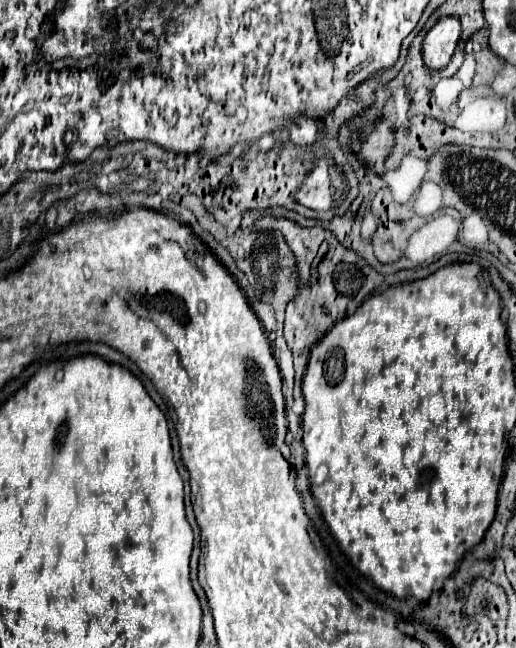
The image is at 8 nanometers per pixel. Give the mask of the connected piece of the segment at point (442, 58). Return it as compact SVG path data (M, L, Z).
M454 16L438 20L434 28L426 34L422 44L422 58L428 70L436 72L448 66L458 46L458 40L460 40L460 20L456 20Z

